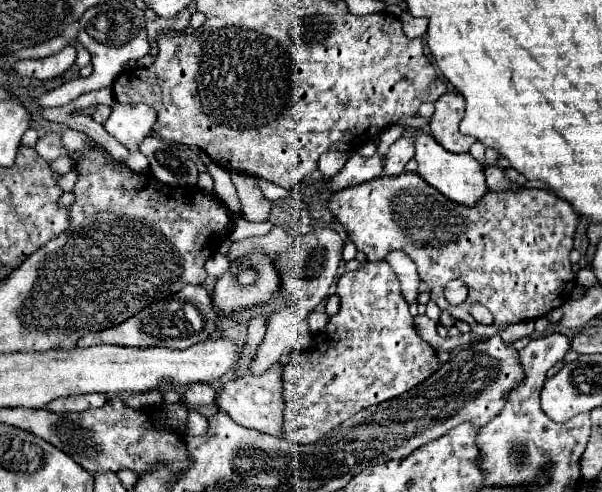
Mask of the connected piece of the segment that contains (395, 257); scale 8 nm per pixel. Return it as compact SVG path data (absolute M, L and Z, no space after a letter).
M392 251L386 261L390 263L390 267L396 271L400 283L402 283L402 293L406 297L408 303L414 303L418 297L418 285L420 285L420 277L416 273L416 265L412 265L412 261L408 261L408 257L404 257L404 253L400 251Z

